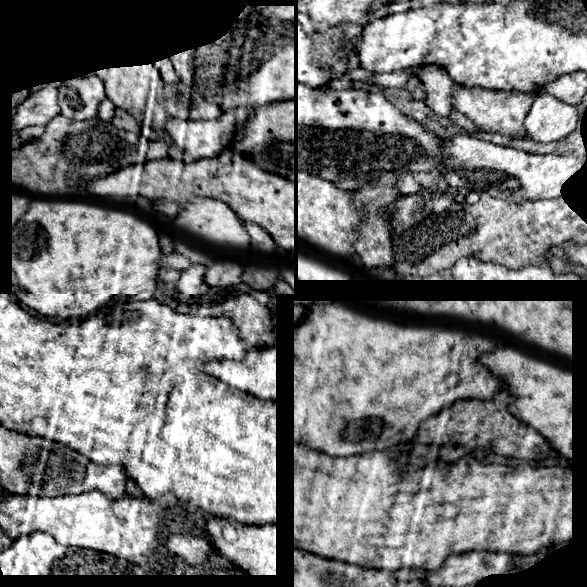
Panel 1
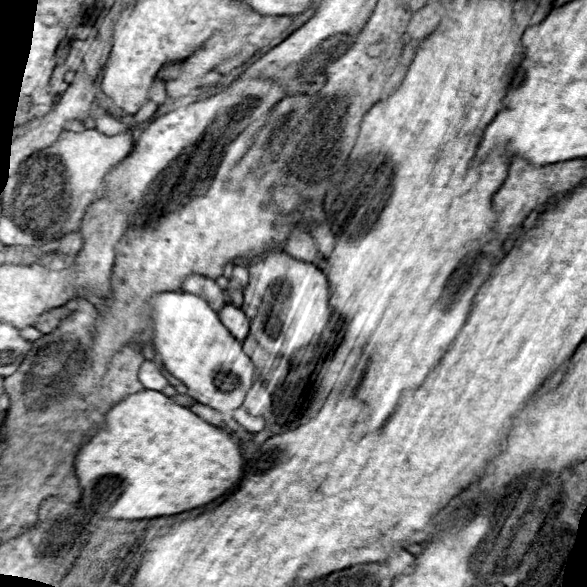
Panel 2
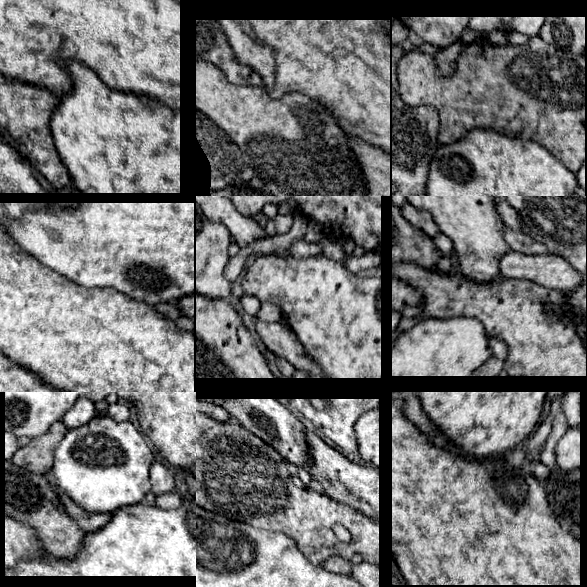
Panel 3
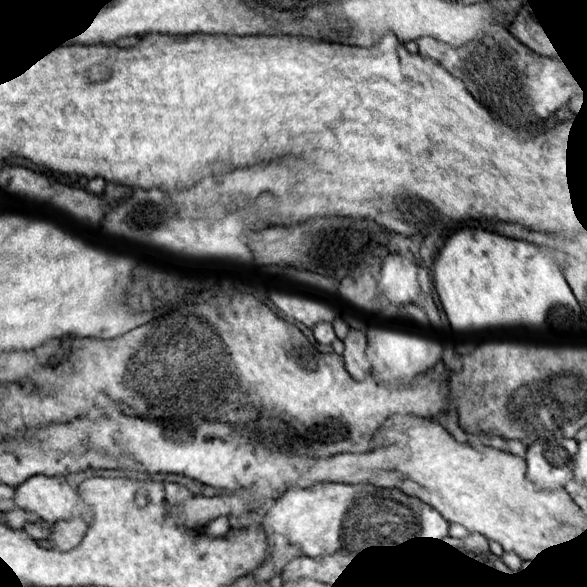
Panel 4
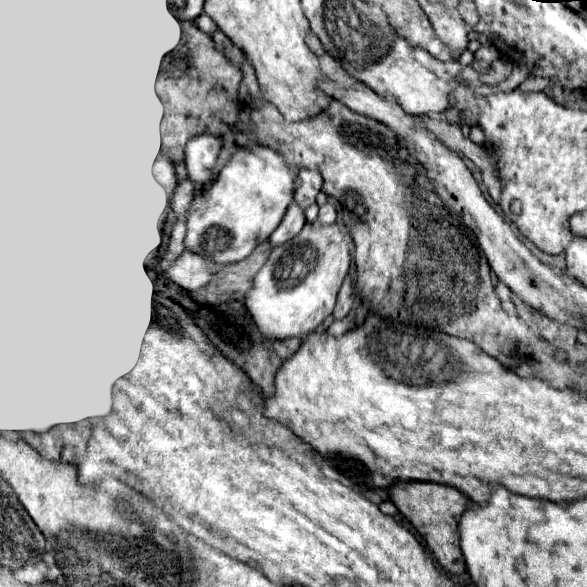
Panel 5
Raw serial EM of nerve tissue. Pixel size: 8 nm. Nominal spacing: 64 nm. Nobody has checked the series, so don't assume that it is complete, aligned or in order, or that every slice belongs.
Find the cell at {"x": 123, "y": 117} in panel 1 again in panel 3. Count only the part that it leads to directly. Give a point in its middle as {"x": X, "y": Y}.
{"x": 423, "y": 219}

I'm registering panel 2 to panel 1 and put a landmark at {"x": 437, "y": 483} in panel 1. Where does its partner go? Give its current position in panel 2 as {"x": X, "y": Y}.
{"x": 554, "y": 247}

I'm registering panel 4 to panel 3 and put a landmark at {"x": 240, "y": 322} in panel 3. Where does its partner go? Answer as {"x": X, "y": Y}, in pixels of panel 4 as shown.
{"x": 242, "y": 495}

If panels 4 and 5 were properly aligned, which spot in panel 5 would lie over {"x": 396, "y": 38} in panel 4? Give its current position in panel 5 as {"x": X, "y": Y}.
{"x": 78, "y": 471}

